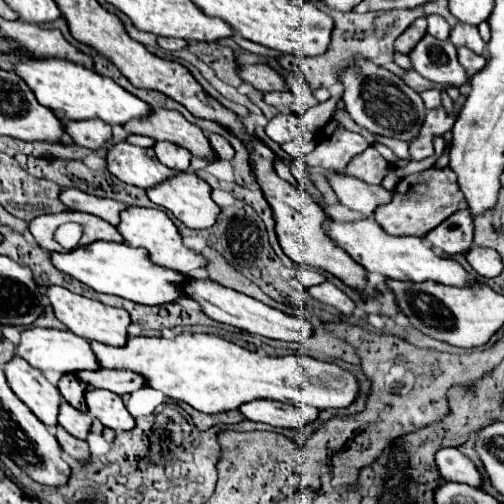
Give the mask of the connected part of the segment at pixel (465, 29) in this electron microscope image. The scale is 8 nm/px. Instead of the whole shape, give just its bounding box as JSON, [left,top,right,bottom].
[450,23,486,55]

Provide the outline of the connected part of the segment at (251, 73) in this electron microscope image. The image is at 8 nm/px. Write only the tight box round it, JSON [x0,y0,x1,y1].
[238,63,286,91]

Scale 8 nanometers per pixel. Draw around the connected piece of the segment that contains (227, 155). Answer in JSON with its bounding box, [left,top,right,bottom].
[208,133,234,161]

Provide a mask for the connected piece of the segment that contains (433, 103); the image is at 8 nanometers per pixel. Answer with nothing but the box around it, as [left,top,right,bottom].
[420,89,442,109]

